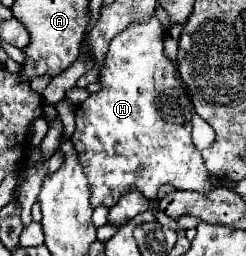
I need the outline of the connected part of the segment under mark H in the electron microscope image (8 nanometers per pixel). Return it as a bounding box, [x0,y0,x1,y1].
[71,16,217,208]

